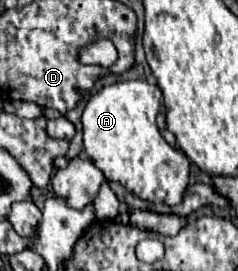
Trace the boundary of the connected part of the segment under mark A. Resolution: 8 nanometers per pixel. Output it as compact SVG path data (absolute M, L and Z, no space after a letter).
M142 79L104 85L88 99L80 117L84 151L92 163L102 169L108 181L116 181L140 199L154 203L158 203L156 191L162 189L166 191L164 203L178 205L184 189L188 187L190 161L182 151L170 147L160 135L156 125L160 103L162 91Z

